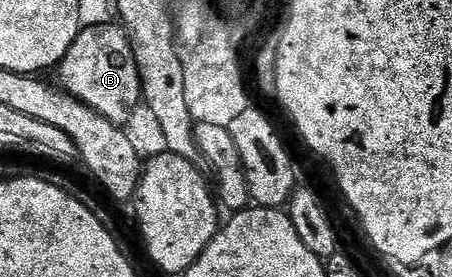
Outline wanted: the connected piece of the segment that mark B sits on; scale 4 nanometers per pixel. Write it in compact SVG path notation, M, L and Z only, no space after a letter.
M121 25L82 27L77 40L62 57L60 71L60 86L111 123L125 125L133 110L142 106L141 74L137 71L133 45Z

